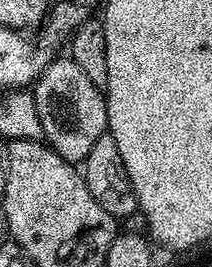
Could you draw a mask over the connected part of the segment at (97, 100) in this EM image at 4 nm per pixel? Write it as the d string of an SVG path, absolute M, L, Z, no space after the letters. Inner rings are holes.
M58 56L36 79L34 95L42 122L43 141L67 162L83 163L98 136L108 133L108 99L101 87L90 84L90 79L78 64L74 64L72 57Z

